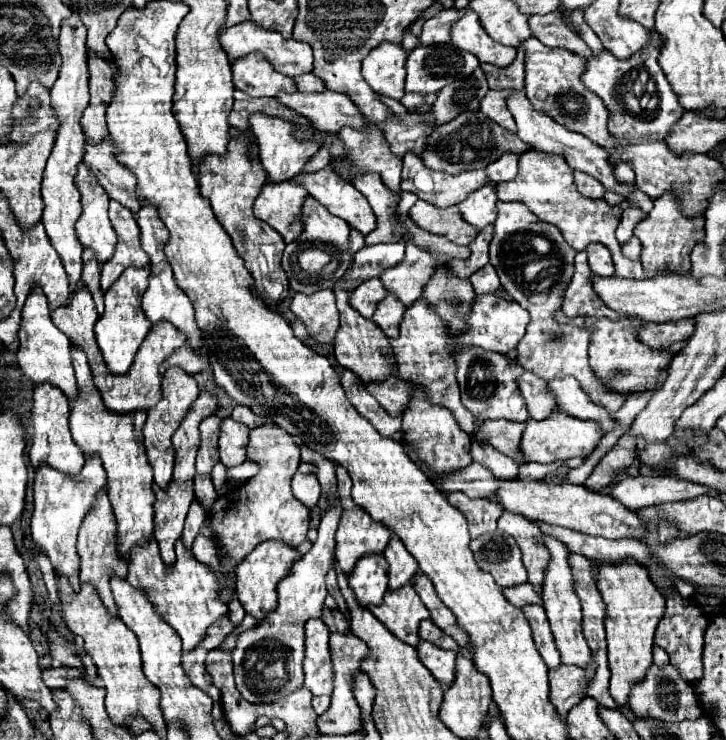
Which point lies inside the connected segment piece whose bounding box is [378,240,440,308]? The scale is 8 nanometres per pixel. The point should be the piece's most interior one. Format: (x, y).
(405, 280)

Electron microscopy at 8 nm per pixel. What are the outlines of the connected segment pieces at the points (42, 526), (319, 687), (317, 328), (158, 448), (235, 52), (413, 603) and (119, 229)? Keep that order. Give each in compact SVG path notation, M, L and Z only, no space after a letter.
M98 456L86 458L84 468L76 476L66 476L62 472L56 472L50 466L42 466L36 470L34 476L34 514L32 514L32 538L38 548L42 548L54 570L62 576L68 578L73 589L80 590L80 580L78 580L78 552L76 552L76 538L78 530L82 526L82 520L86 512L92 508L98 490L106 484L106 472L102 472L102 460Z
M322 620L306 622L306 656L304 656L304 686L316 694L332 694L334 670L328 648L330 632Z
M320 290L310 296L294 294L290 310L308 328L310 338L316 342L332 342L338 332L338 308L332 290Z
M168 368L162 376L162 400L148 412L146 424L142 428L144 434L144 446L150 466L154 468L154 482L160 488L166 488L166 484L172 480L172 468L174 468L174 448L172 448L172 434L180 426L182 418L186 416L190 404L198 398L198 386L196 380L186 374L182 368Z
M244 22L232 28L224 28L220 32L220 42L224 46L224 50L228 52L230 58L242 58L248 56L250 52L262 52L270 64L274 66L274 70L278 70L280 74L286 76L300 76L300 74L308 74L312 72L312 48L306 42L298 42L298 40L284 40L278 32L266 32L260 26L256 26L254 22Z
M414 578L398 590L388 590L382 604L368 606L368 610L402 642L418 646L418 626L430 618L422 600L414 592Z
M110 202L110 222L118 234L118 244L116 244L114 256L106 264L102 264L102 290L104 292L112 286L112 282L120 278L120 274L126 268L130 266L142 268L150 264L140 244L140 232L138 232L134 214L122 204Z

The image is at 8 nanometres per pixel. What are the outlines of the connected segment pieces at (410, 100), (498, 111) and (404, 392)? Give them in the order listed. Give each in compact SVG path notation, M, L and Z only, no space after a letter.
M406 93L400 102L407 108L417 108L422 104L432 105L437 98L437 93L431 93L430 95L423 96L419 93Z
M488 90L480 104L480 110L488 118L492 118L496 124L500 124L502 128L516 132L514 118L512 118L510 110L506 108L506 96L510 96L510 90Z
M390 376L388 380L370 384L366 388L378 400L378 404L390 412L390 416L402 416L402 408L410 404L410 384L396 376Z

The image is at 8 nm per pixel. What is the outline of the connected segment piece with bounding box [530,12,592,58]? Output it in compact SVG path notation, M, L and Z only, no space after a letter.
M550 12L544 16L538 16L538 14L530 16L530 28L534 36L550 48L564 48L584 58L592 54L586 42L576 32L572 32L572 28L564 22L560 12Z

